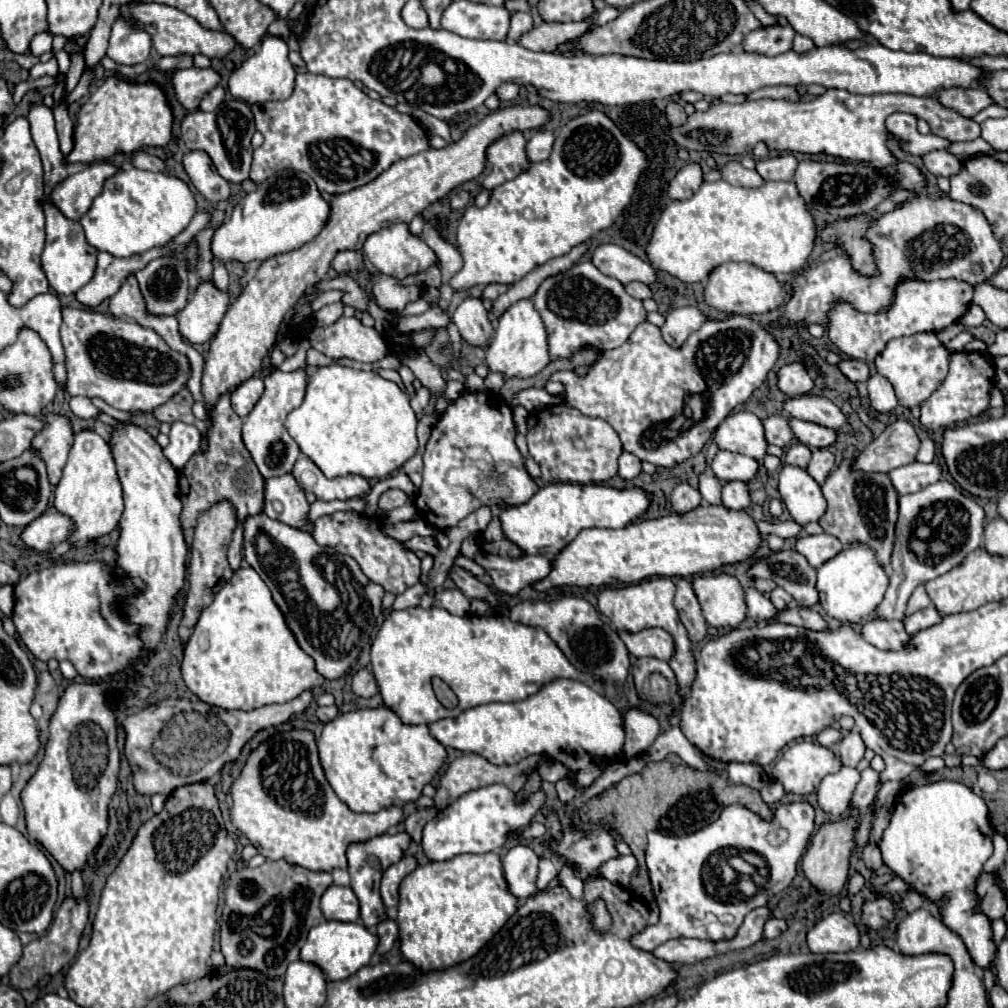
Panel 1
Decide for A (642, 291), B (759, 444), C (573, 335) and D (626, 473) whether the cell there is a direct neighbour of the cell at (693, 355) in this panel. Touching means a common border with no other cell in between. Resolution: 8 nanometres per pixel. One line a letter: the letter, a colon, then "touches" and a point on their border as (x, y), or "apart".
A: apart
B: touches (721, 422)
C: touches (625, 340)
D: touches (633, 454)

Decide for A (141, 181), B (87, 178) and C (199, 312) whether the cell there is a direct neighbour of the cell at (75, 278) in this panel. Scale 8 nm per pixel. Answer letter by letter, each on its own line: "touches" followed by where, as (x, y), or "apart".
A: touches (85, 237)
B: touches (60, 211)
C: apart

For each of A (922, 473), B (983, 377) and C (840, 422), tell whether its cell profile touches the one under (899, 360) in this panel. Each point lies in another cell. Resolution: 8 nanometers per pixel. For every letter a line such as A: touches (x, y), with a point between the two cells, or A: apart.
A: apart
B: touches (942, 381)
C: apart

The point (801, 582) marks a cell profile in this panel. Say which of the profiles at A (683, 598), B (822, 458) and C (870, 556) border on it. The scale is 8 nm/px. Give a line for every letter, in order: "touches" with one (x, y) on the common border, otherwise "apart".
A: apart
B: apart
C: touches (816, 587)

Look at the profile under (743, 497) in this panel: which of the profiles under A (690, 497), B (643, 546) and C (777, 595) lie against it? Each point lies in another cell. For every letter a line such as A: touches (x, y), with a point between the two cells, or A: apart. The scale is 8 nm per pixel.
A: apart
B: touches (731, 509)
C: apart

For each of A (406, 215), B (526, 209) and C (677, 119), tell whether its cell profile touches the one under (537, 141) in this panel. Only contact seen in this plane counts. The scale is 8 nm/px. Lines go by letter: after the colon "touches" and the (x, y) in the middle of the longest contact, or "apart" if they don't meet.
A: touches (535, 130)
B: touches (551, 150)
C: apart

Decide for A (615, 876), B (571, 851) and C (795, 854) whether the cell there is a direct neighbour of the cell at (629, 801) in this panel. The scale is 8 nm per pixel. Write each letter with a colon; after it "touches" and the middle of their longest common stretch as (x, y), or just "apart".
A: touches (633, 870)
B: touches (608, 830)
C: touches (719, 816)

